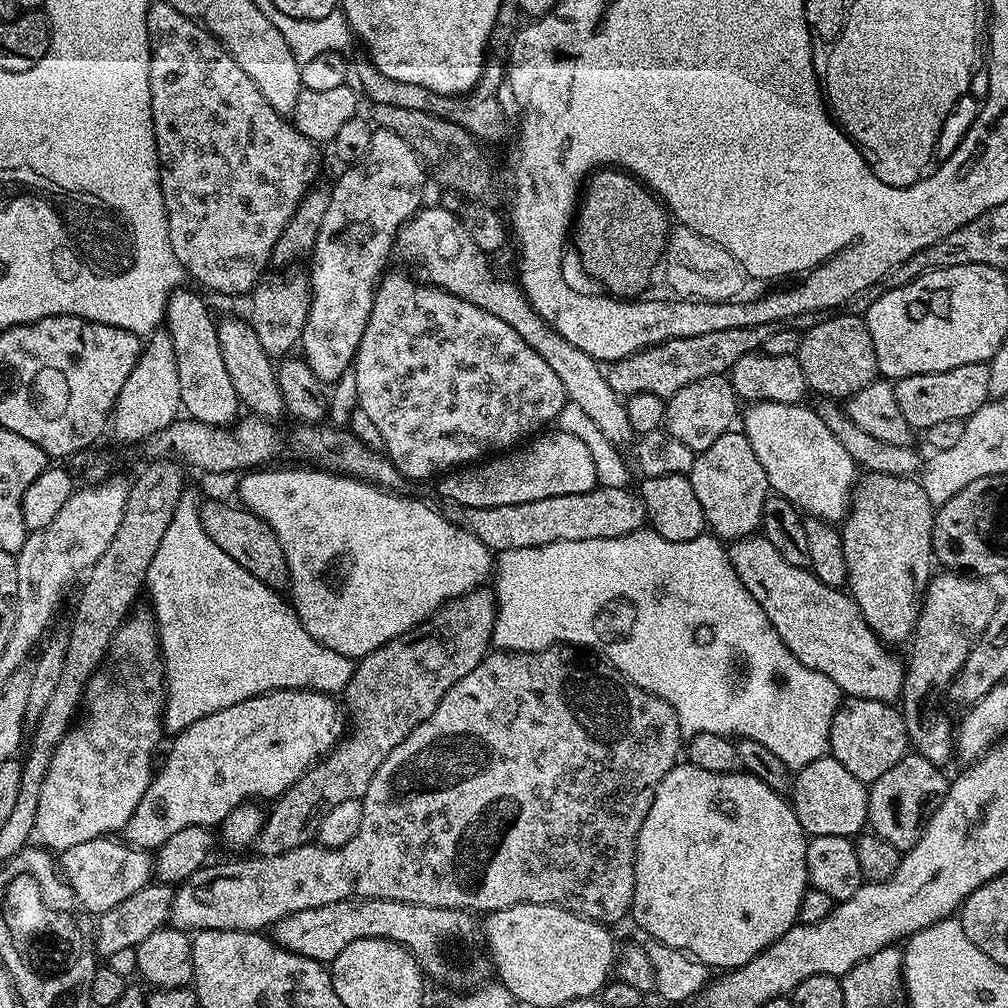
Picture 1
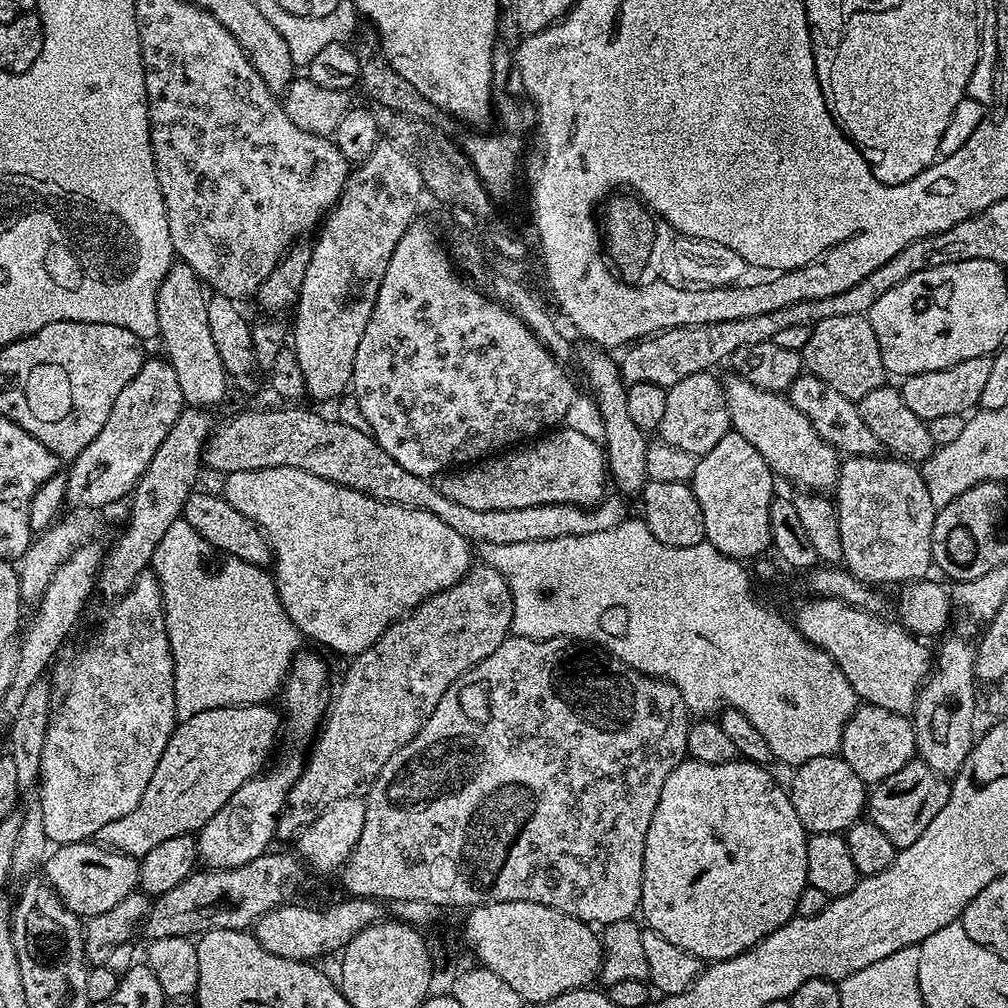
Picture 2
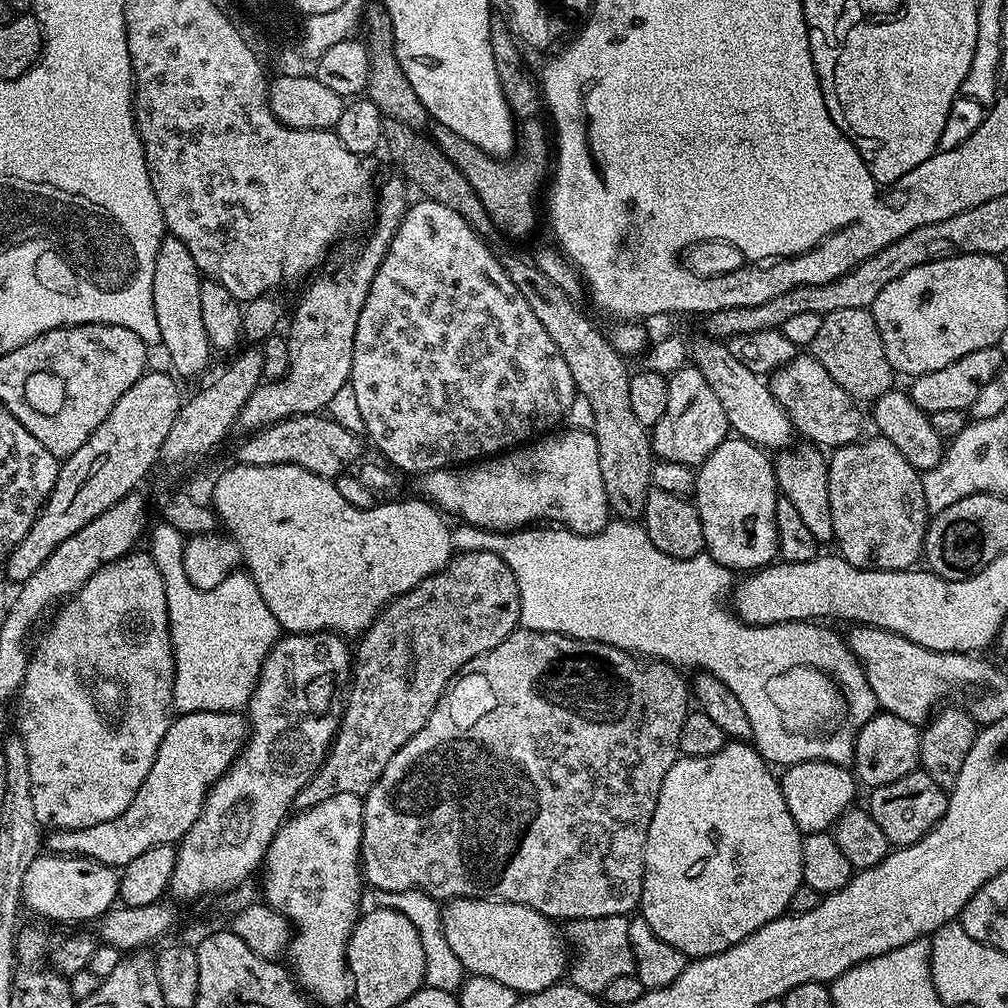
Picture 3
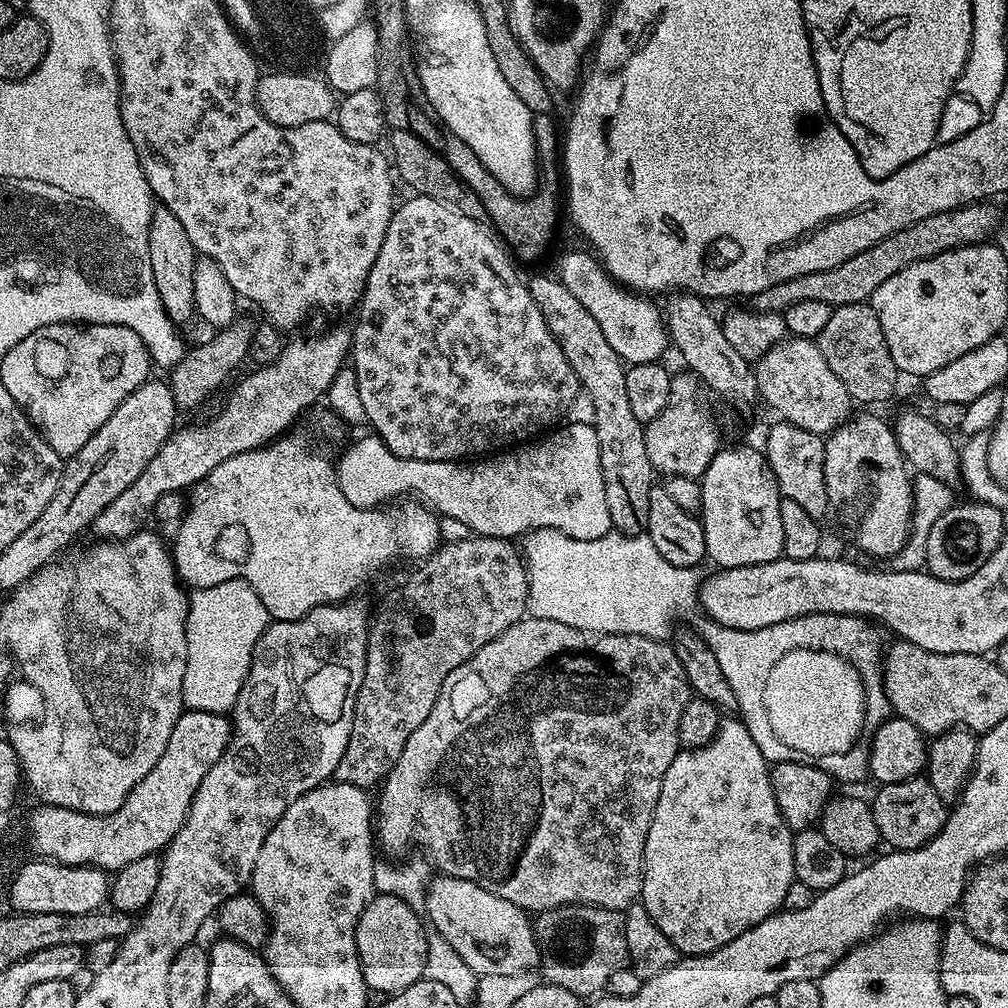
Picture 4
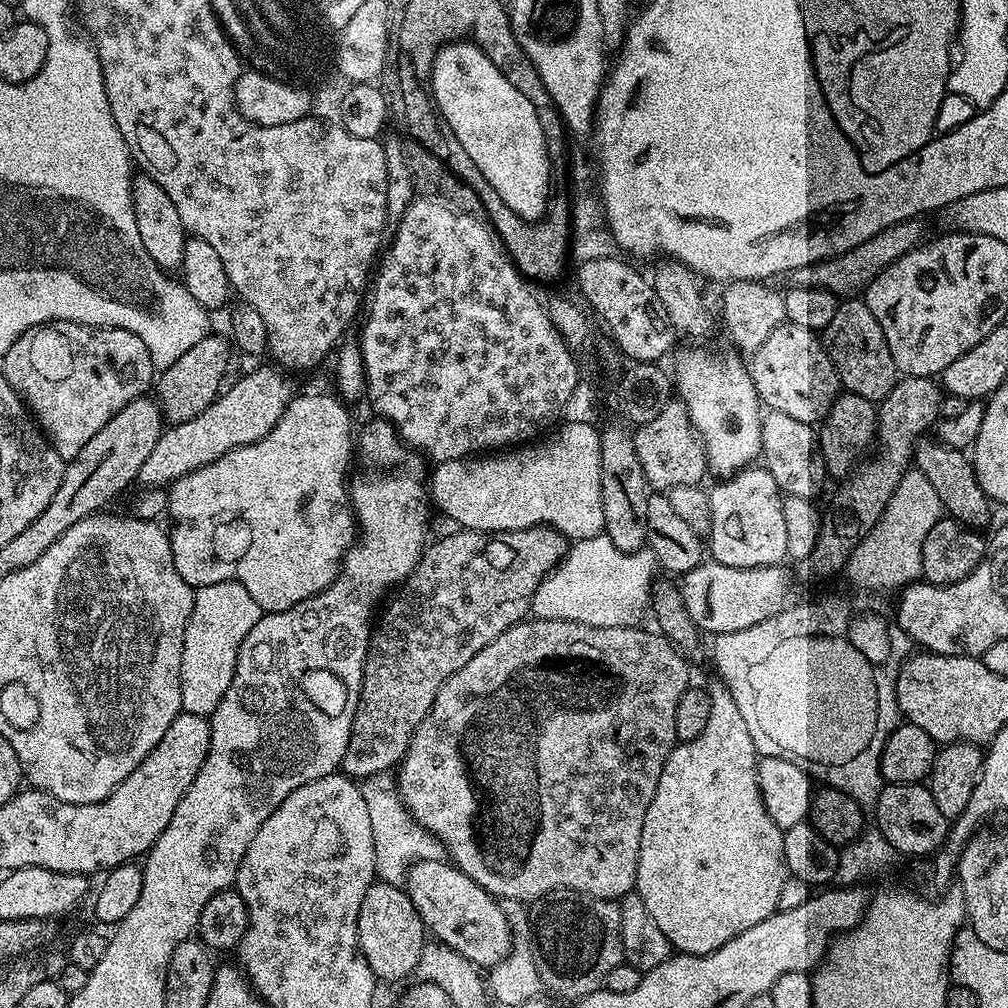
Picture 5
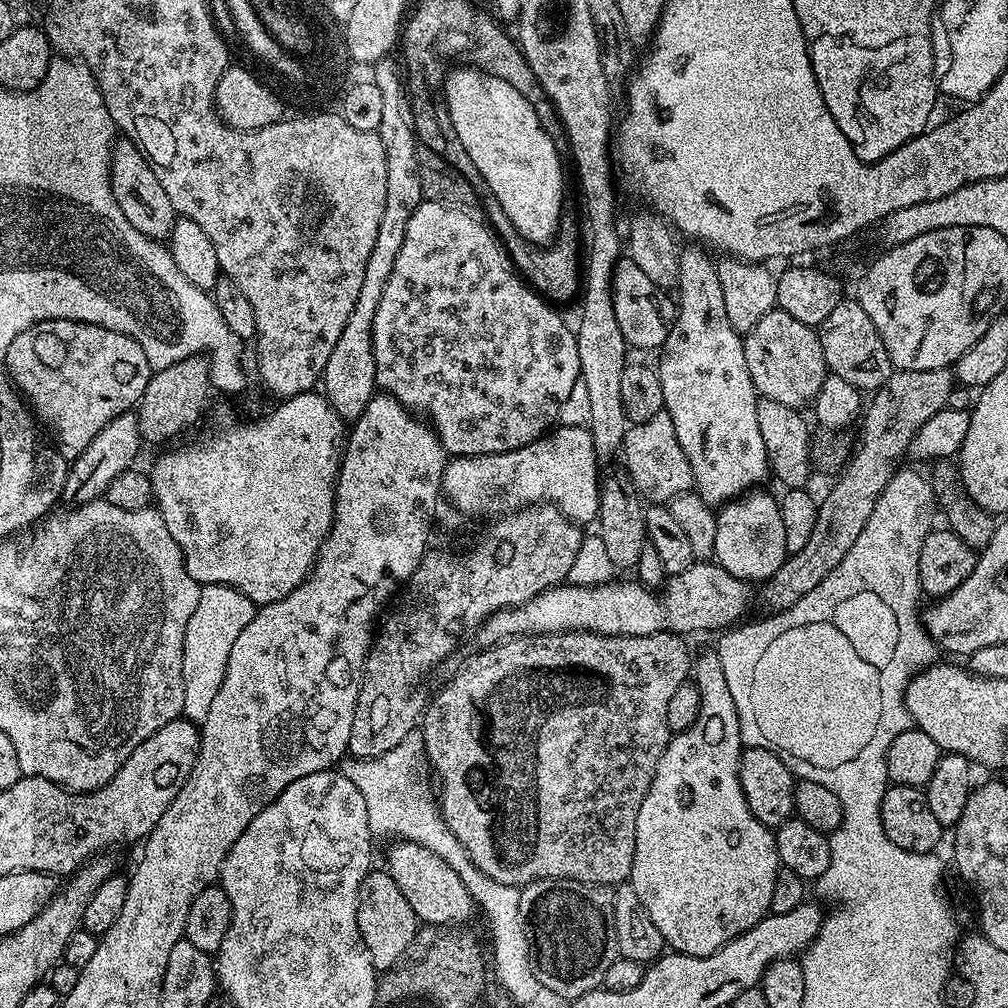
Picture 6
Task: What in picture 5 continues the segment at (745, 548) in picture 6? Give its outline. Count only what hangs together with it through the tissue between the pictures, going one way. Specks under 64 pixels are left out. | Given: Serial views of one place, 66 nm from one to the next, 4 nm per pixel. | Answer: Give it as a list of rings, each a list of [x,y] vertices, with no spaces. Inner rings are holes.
[[[749,466],[721,479],[710,488],[708,497],[712,531],[706,540],[715,563],[739,568],[761,568],[780,564],[788,556],[786,517],[782,515],[784,496],[778,482],[774,482],[774,477],[763,466]]]

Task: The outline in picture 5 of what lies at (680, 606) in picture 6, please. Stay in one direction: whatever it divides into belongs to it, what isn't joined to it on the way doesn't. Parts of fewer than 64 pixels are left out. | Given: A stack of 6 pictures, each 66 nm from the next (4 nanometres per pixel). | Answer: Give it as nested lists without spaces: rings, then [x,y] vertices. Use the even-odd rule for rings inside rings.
[[[705,562],[694,570],[683,573],[682,580],[686,610],[704,634],[734,634],[738,630],[750,630],[750,626],[758,622],[773,620],[789,607],[793,599],[792,576],[780,564],[739,568]]]

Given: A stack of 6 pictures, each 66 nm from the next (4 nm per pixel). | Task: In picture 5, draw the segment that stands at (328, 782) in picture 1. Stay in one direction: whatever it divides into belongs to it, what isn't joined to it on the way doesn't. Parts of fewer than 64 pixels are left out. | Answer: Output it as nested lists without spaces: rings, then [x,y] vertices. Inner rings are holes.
[[[547,526],[509,532],[479,532],[466,528],[441,540],[433,539],[425,547],[416,569],[399,585],[397,592],[400,593],[387,601],[388,609],[368,641],[360,701],[342,765],[349,777],[377,776],[399,765],[408,752],[416,728],[434,706],[438,690],[455,672],[462,670],[478,650],[529,615],[538,586],[563,560],[569,547],[569,541],[557,528]]]

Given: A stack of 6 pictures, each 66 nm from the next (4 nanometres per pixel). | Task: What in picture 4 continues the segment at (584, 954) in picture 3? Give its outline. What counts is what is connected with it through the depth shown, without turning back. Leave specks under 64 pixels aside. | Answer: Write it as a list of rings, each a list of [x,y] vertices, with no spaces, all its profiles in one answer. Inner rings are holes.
[[[561,904],[558,908],[547,908],[545,912],[539,913],[535,917],[534,927],[536,942],[547,953],[542,960],[543,979],[547,983],[562,986],[562,990],[570,990],[575,996],[592,998],[603,993],[610,974],[614,974],[614,970],[622,970],[628,964],[623,911],[599,908],[593,904]]]

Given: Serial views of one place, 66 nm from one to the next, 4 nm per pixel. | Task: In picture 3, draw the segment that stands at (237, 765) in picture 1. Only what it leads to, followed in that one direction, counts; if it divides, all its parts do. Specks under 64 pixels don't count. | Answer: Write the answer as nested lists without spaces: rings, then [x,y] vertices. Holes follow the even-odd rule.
[[[186,712],[177,715],[158,746],[154,766],[146,774],[146,782],[134,794],[134,802],[110,822],[85,828],[61,828],[47,837],[46,844],[53,853],[89,856],[103,864],[123,866],[134,862],[138,854],[150,846],[175,845],[198,822],[208,792],[217,778],[232,765],[248,738],[247,719],[235,712]]]

